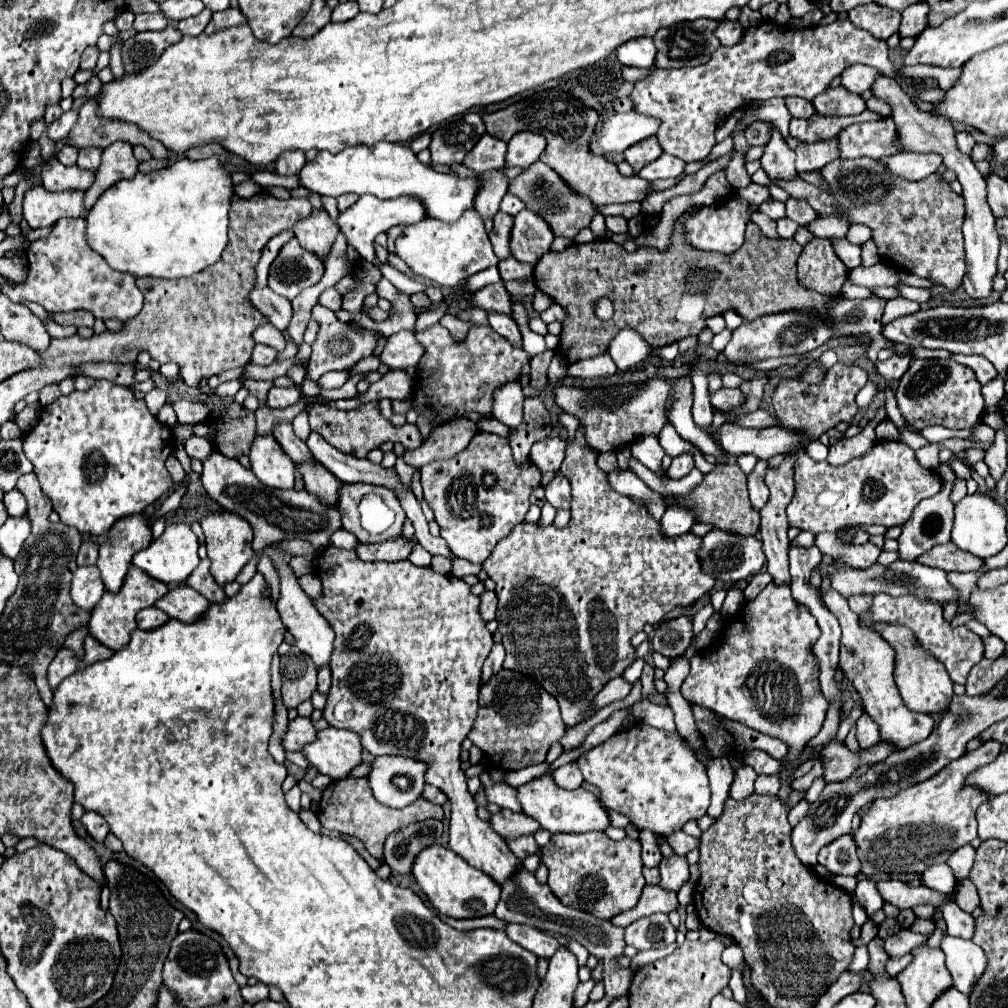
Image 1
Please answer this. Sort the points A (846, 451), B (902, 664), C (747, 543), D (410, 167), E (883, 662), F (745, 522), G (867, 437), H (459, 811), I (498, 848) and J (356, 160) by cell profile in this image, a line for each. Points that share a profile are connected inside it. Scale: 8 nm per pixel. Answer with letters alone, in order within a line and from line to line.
A G
B
C
D J
E
F
H I

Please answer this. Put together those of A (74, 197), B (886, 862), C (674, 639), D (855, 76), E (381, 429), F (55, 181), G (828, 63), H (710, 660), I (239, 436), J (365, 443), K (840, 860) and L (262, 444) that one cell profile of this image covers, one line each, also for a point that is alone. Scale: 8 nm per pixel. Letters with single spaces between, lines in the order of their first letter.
A
B
C
D
E J
F
G
H
I
K
L

